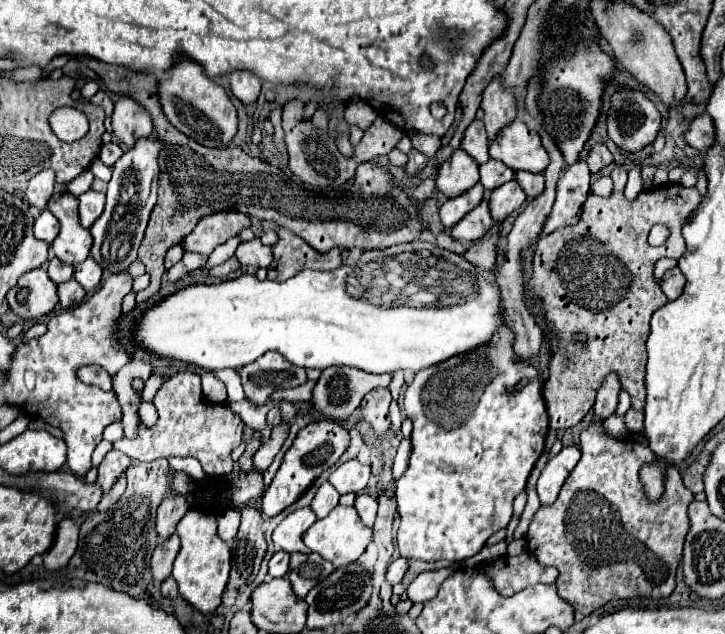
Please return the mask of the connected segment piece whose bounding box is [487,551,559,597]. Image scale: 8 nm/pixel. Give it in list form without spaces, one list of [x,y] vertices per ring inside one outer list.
[[[525,551],[517,557],[499,557],[491,565],[487,565],[487,575],[503,597],[511,597],[513,593],[519,593],[529,585],[555,583],[559,571],[555,567],[539,565],[537,559],[533,559],[533,555]]]

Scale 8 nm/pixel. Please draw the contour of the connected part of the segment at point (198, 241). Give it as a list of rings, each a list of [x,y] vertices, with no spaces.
[[[223,211],[203,217],[191,235],[187,235],[185,249],[215,249],[247,227],[251,227],[251,219],[237,211]]]

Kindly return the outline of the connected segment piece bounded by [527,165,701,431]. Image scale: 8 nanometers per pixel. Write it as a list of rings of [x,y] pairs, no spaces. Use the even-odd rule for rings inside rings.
[[[615,165],[613,173],[613,195],[611,197],[589,197],[581,219],[577,225],[557,229],[549,235],[543,235],[537,241],[537,251],[533,257],[533,275],[527,281],[527,291],[531,297],[543,301],[547,329],[549,329],[549,377],[543,387],[547,411],[549,411],[549,427],[555,431],[569,429],[577,425],[593,407],[595,393],[601,387],[605,375],[615,371],[621,377],[623,389],[629,391],[633,399],[633,409],[643,409],[645,405],[645,341],[649,337],[649,321],[651,315],[663,307],[669,299],[661,291],[661,287],[653,281],[653,267],[661,257],[681,257],[685,253],[685,241],[681,235],[681,227],[693,215],[697,205],[701,203],[701,195],[695,187],[683,187],[675,183],[665,183],[659,187],[651,187],[649,191],[639,193],[635,201],[627,201],[623,197],[623,187],[627,183],[625,165]],[[663,223],[671,229],[671,237],[661,247],[651,247],[647,243],[647,235],[653,225]],[[587,333],[589,345],[581,349],[575,345],[573,335]]]

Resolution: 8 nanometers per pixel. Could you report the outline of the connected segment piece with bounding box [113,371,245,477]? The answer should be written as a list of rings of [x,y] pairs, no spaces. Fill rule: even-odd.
[[[179,371],[175,373],[153,397],[159,419],[153,427],[139,423],[135,439],[119,439],[113,443],[113,449],[123,451],[133,461],[155,461],[169,455],[195,457],[201,461],[208,476],[224,476],[233,470],[231,449],[243,443],[245,423],[237,413],[233,413],[223,403],[209,403],[201,395],[201,381],[197,371]]]

